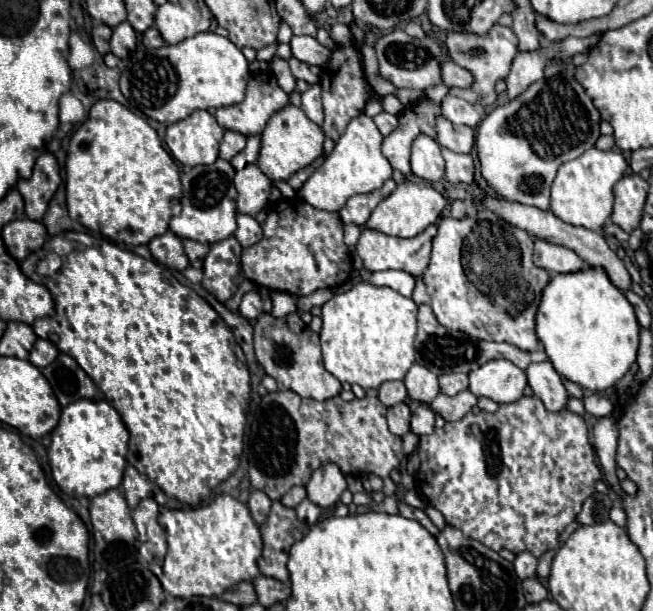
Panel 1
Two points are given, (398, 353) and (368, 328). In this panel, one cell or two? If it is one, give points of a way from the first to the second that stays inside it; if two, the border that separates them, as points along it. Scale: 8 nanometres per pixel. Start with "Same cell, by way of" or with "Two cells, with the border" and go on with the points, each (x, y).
Same cell, by way of (386, 335)

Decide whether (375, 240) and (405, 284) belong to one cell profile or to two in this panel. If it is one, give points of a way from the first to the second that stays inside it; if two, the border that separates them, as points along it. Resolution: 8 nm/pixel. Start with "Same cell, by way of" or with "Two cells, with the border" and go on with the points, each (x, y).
Two cells, with the border (372, 272), (401, 270), (410, 273), (411, 275), (413, 275), (413, 277), (416, 278)

